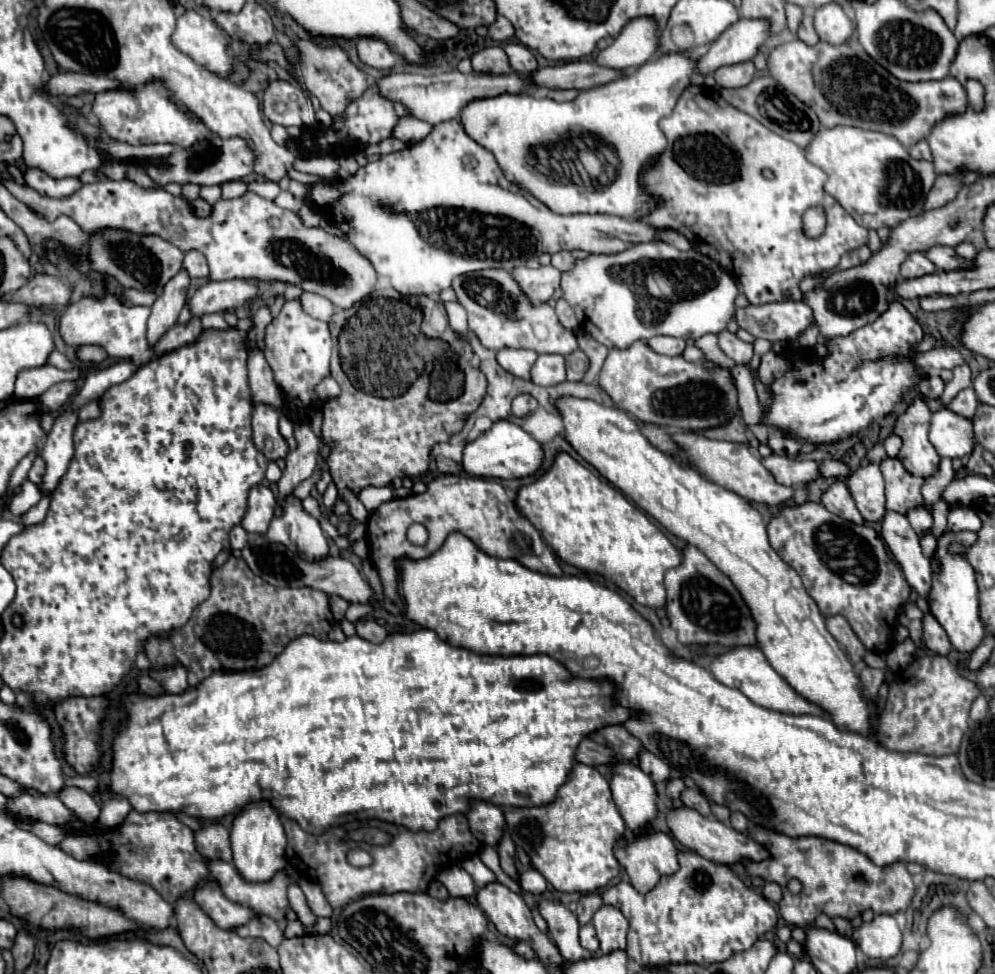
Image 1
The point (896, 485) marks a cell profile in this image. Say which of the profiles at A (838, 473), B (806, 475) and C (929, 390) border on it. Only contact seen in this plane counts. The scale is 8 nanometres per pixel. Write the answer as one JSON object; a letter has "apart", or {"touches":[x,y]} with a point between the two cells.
{"A":"apart","B":"apart","C":"apart"}

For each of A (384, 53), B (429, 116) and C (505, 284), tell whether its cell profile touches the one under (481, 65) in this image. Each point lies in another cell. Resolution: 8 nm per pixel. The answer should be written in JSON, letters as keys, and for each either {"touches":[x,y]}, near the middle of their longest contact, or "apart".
{"A":"apart","B":{"touches":[492,73]},"C":"apart"}

